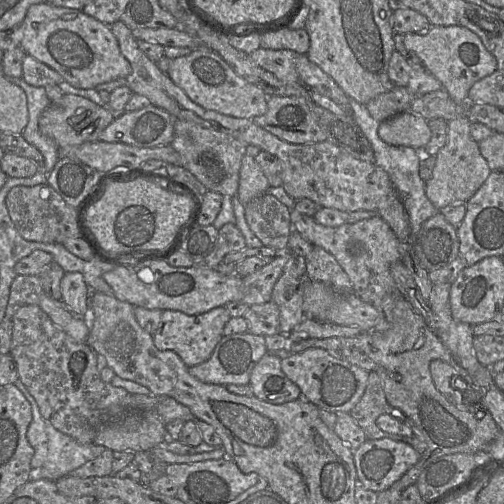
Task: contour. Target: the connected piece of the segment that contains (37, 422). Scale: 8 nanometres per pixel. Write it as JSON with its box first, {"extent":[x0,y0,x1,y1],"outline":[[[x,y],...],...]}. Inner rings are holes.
{"extent":[14,380,106,481],"outline":[[[19,380],[14,384],[23,393],[32,407],[33,418],[27,430],[27,439],[34,449],[34,455],[30,463],[32,478],[46,478],[56,481],[64,476],[69,476],[73,470],[97,458],[106,450],[105,446],[95,445],[94,443],[80,444],[67,434],[56,429],[48,420],[44,419],[36,400],[24,383]]]}

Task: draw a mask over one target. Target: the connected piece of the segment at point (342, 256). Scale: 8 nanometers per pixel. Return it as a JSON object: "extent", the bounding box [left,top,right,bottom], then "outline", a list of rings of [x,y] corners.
{"extent":[291,212,402,304],"outline":[[[291,212],[293,230],[298,232],[305,240],[313,246],[320,246],[332,254],[339,265],[348,275],[355,293],[361,300],[369,304],[380,302],[387,294],[396,293],[396,284],[391,275],[391,266],[402,261],[402,242],[390,228],[388,223],[379,215],[372,218],[357,221],[355,223],[344,223],[338,227],[328,227],[318,223],[314,217]]]}

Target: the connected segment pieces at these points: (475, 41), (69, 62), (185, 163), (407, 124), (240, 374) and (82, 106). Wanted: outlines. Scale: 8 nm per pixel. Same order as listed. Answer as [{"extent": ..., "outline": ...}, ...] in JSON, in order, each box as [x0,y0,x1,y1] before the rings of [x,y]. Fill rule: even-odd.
[{"extent":[403,26,497,107],"outline":[[[431,26],[428,30],[406,33],[403,44],[415,53],[424,68],[430,72],[460,107],[467,107],[468,92],[474,83],[490,75],[497,68],[496,58],[483,45],[480,38],[463,26]]]},{"extent":[20,2,131,88],"outline":[[[47,2],[33,4],[28,8],[20,26],[23,31],[20,47],[26,54],[58,72],[66,82],[75,88],[96,88],[99,84],[105,82],[115,79],[126,79],[131,73],[131,65],[122,55],[117,38],[112,33],[110,25],[102,23],[78,9],[57,7]]]},{"extent":[170,119,246,196],"outline":[[[176,119],[174,136],[170,143],[182,157],[182,167],[191,172],[208,191],[223,196],[237,196],[241,161],[246,155],[246,146],[224,132],[206,128],[192,121]]]},{"extent":[379,112,431,150],"outline":[[[403,112],[383,122],[379,137],[389,145],[423,150],[431,138],[428,121],[413,112]]]},{"extent":[189,331,267,385],"outline":[[[248,331],[228,336],[224,335],[216,345],[210,358],[199,365],[189,367],[189,373],[207,384],[247,385],[250,381],[252,369],[267,352],[265,336],[253,335]]]},{"extent":[39,94,115,147],"outline":[[[64,94],[55,104],[50,104],[40,115],[39,129],[58,147],[68,147],[99,140],[100,133],[114,120],[115,114],[81,96]]]}]

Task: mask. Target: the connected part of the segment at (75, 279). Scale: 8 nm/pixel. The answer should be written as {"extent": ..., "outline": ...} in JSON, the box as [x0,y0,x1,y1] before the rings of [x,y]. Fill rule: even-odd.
{"extent":[61,272,90,320],"outline":[[[66,272],[61,280],[62,301],[78,316],[89,320],[90,288],[79,272]]]}

